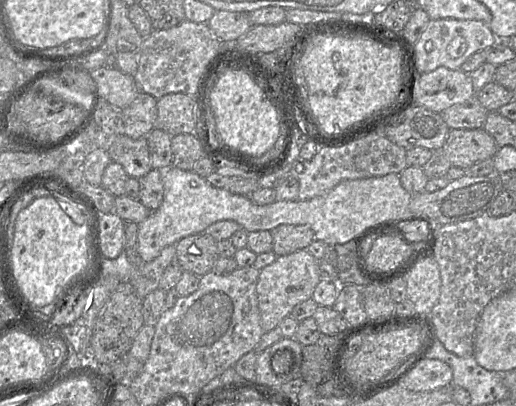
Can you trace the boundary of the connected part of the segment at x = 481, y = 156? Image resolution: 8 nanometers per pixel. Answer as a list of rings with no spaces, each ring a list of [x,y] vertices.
[[[483,128],[450,129],[441,151],[451,166],[466,169],[492,158],[498,148],[494,138]]]

